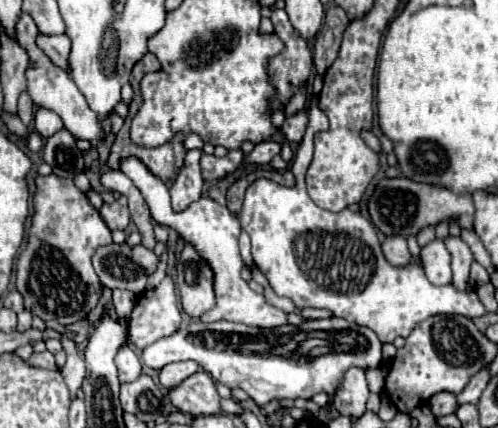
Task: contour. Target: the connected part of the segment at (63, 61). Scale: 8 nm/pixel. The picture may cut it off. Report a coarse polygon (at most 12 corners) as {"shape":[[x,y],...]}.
{"shape":[[40,34],[38,46],[66,72],[70,40]]}

